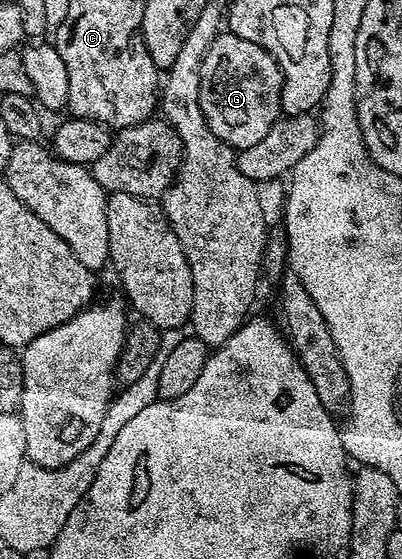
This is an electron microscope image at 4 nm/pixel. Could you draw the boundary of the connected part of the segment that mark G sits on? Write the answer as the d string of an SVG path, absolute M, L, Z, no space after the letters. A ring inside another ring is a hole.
M223 32L212 40L208 52L204 56L204 64L200 64L200 112L204 112L204 120L208 120L208 128L224 140L224 144L233 146L235 151L252 148L276 124L282 114L282 73L280 64L260 44L252 44L252 40L240 40L240 36Z

